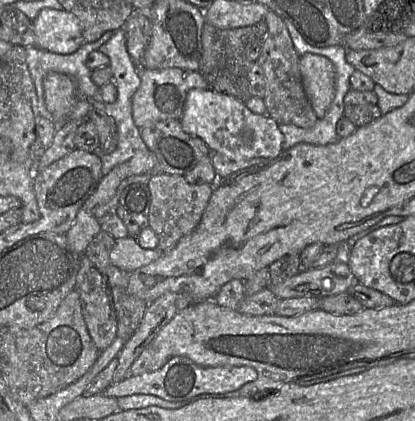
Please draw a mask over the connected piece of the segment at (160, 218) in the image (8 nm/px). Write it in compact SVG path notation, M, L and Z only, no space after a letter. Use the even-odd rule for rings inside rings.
M155 171L151 174L148 187L151 196L148 227L158 237L157 248L164 252L172 248L181 238L190 234L199 225L213 193L214 185L191 185L186 182L184 176Z

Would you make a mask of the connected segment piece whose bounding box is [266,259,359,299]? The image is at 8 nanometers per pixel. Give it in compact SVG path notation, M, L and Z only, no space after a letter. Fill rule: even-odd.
M335 259L319 267L299 271L278 284L266 286L279 299L294 297L323 298L349 292L357 282L347 262Z

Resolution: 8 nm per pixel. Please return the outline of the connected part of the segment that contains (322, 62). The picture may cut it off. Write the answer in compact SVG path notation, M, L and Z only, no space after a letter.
M306 53L299 58L306 96L318 118L327 112L335 96L335 67L323 55Z

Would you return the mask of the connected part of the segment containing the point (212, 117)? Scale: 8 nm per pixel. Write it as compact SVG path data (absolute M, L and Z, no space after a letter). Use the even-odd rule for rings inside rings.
M209 87L188 92L180 122L184 132L202 139L211 153L220 153L233 161L272 159L283 151L284 135L273 118L267 113L255 114L243 101Z

